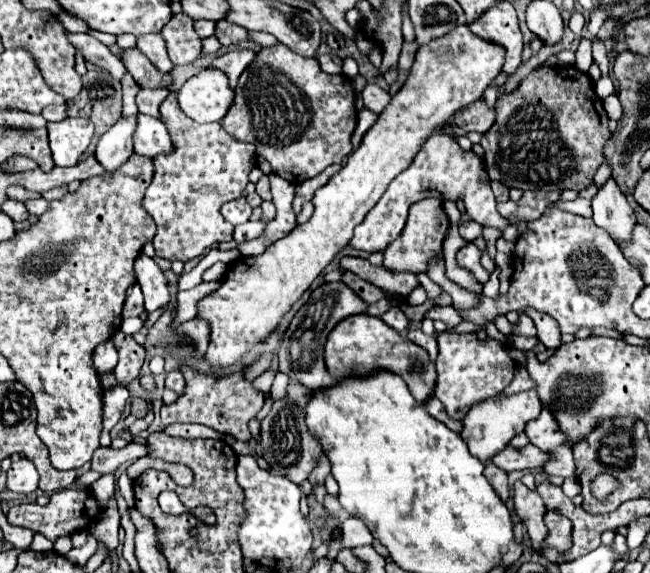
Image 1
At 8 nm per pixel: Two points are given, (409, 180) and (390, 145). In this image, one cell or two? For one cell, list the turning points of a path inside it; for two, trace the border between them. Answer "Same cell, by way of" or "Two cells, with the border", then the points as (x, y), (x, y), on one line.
Two cells, with the border (367, 215), (368, 211), (378, 204), (388, 185), (410, 166), (414, 157), (418, 154), (424, 139), (427, 139), (432, 134), (432, 131), (443, 127)

